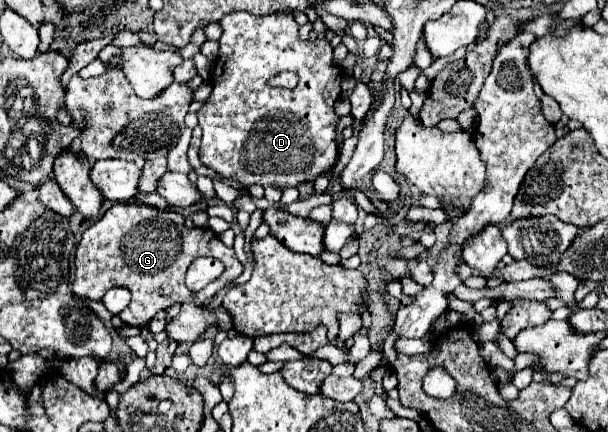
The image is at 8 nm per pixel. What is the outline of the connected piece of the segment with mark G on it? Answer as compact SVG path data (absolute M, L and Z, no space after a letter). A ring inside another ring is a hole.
M117 203L113 205L99 221L95 221L85 233L83 239L79 241L77 247L77 259L75 259L75 281L73 281L73 293L79 295L81 299L93 299L93 301L101 301L103 295L113 289L113 287L125 287L131 291L131 303L121 311L121 319L127 325L133 327L143 327L147 325L155 313L171 307L173 303L195 303L195 305L203 305L203 303L211 303L213 297L217 295L217 291L221 291L223 287L227 287L229 283L233 283L243 267L237 261L235 253L231 247L225 247L221 243L221 239L207 227L185 227L185 219L181 213L175 211L167 211L167 219L161 217L161 211L149 205L135 205L135 203ZM197 257L215 257L225 265L223 275L207 285L203 291L199 293L191 293L185 287L185 271L191 265L193 259Z

